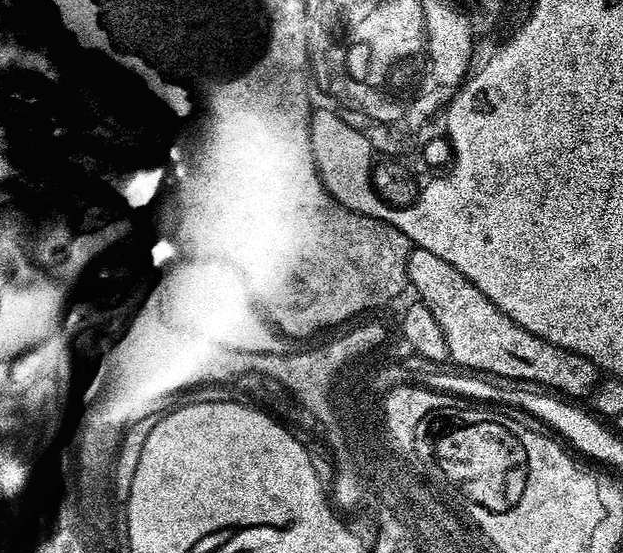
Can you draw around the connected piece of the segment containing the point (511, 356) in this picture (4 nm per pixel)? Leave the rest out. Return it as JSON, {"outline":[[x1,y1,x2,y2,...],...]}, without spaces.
{"outline":[[413,249,412,257,408,259,408,280,411,289,420,293,417,294,419,301,428,306,434,320,438,320,446,336,449,359,453,363,456,361,460,366,469,366,472,369,469,371,483,372,500,380,517,378,520,384,537,382,540,385,537,387,547,388,572,400,580,400,576,398,593,393,598,382,598,368,593,362,526,332,506,317,474,283,466,280,462,272,443,262,436,254]]}

